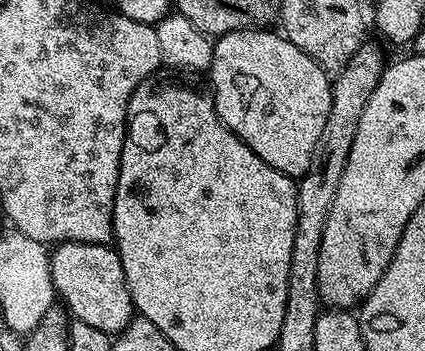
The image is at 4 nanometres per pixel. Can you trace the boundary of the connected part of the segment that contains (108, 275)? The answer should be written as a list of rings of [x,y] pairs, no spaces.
[[[87,242],[58,244],[49,257],[49,273],[53,279],[53,291],[72,319],[88,322],[110,334],[123,331],[133,321],[133,299],[127,290],[123,262],[116,247]]]

